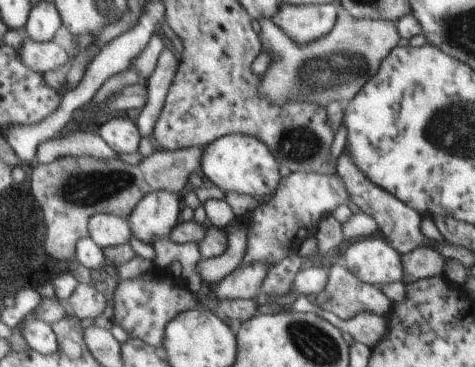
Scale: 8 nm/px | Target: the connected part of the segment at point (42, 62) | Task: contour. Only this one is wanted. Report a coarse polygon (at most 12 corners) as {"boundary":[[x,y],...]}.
{"boundary":[[28,36],[17,51],[38,73],[68,68],[68,53],[52,41]]}

